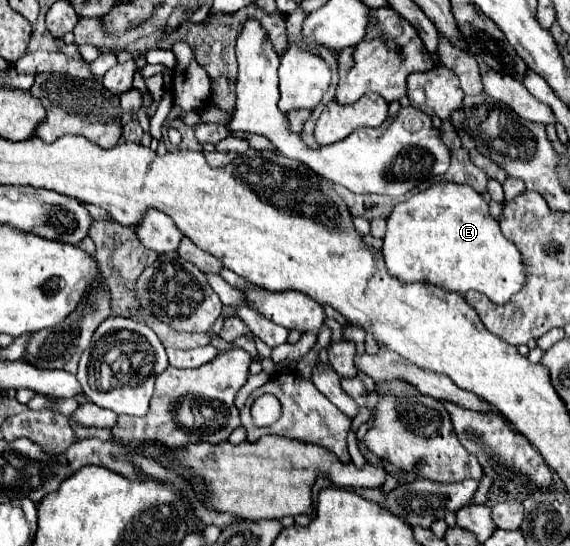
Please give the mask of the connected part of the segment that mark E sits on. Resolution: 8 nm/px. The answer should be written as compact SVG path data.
M435 183L429 189L409 197L395 205L387 219L387 233L383 237L383 255L387 269L403 283L427 281L441 289L449 289L465 295L467 291L479 291L493 303L503 305L525 285L525 265L519 249L503 237L499 223L491 217L485 199L469 185L459 183Z

